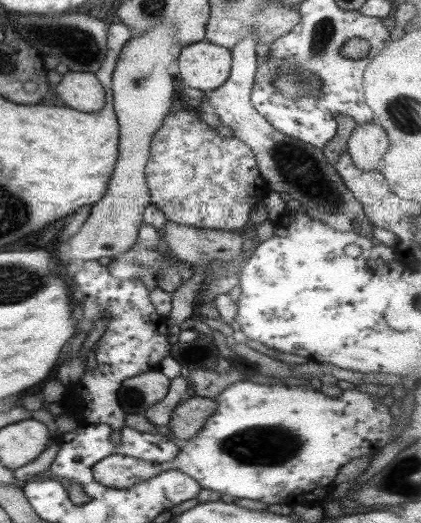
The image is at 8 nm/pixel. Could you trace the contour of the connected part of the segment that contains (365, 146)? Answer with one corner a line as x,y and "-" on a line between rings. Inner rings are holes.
375,121
358,125
347,141
347,153
363,171
379,169
390,145
386,132

